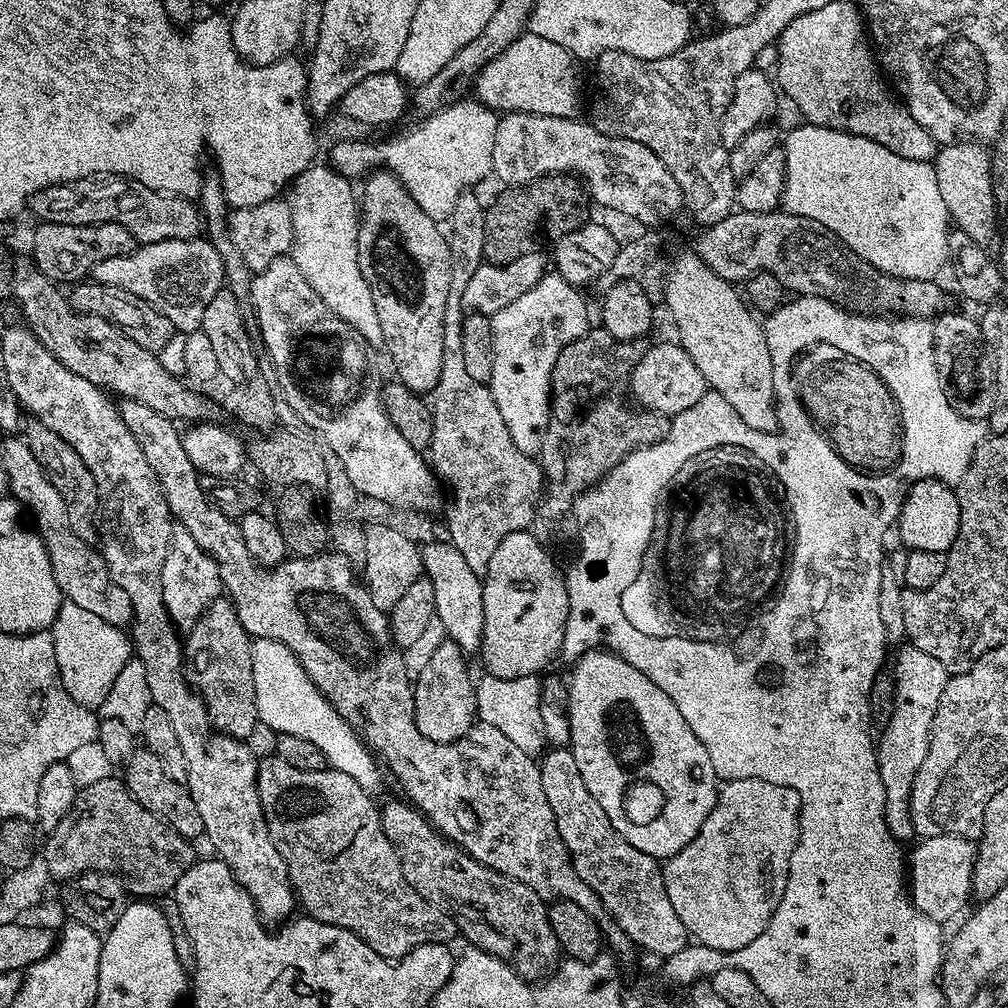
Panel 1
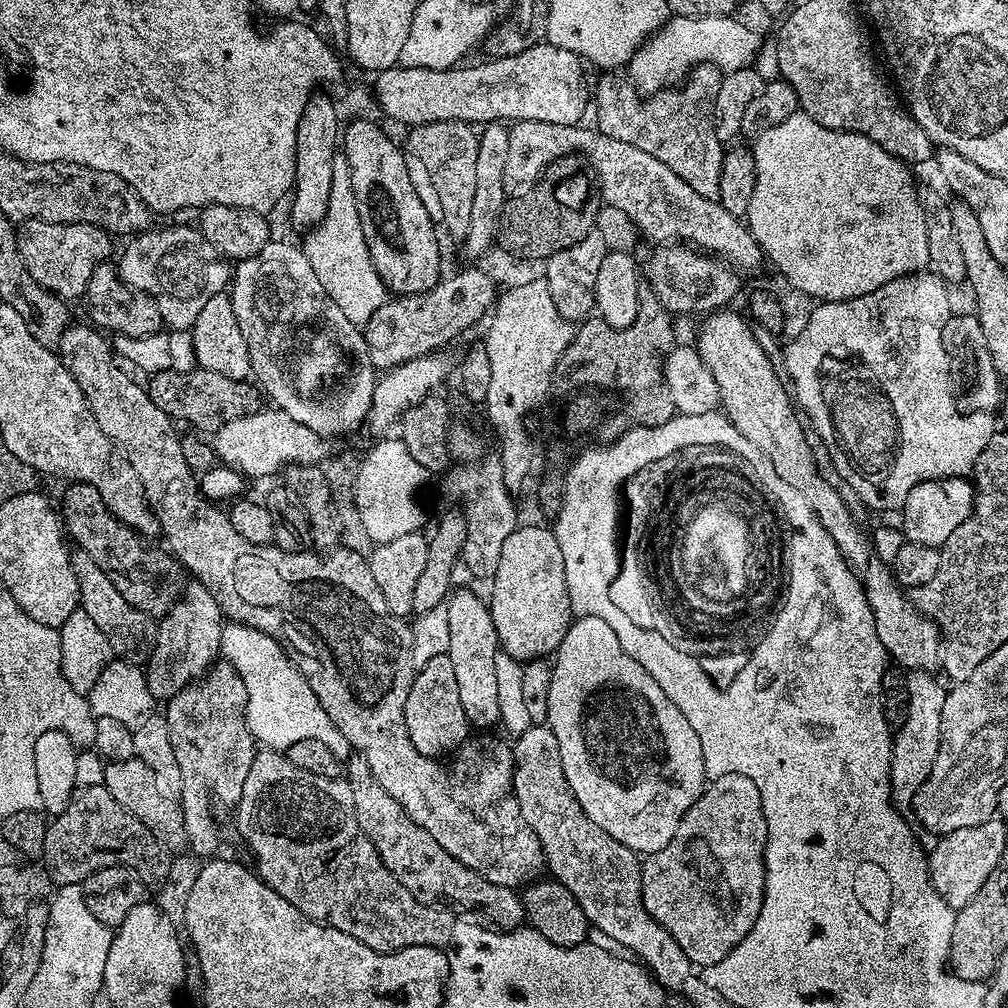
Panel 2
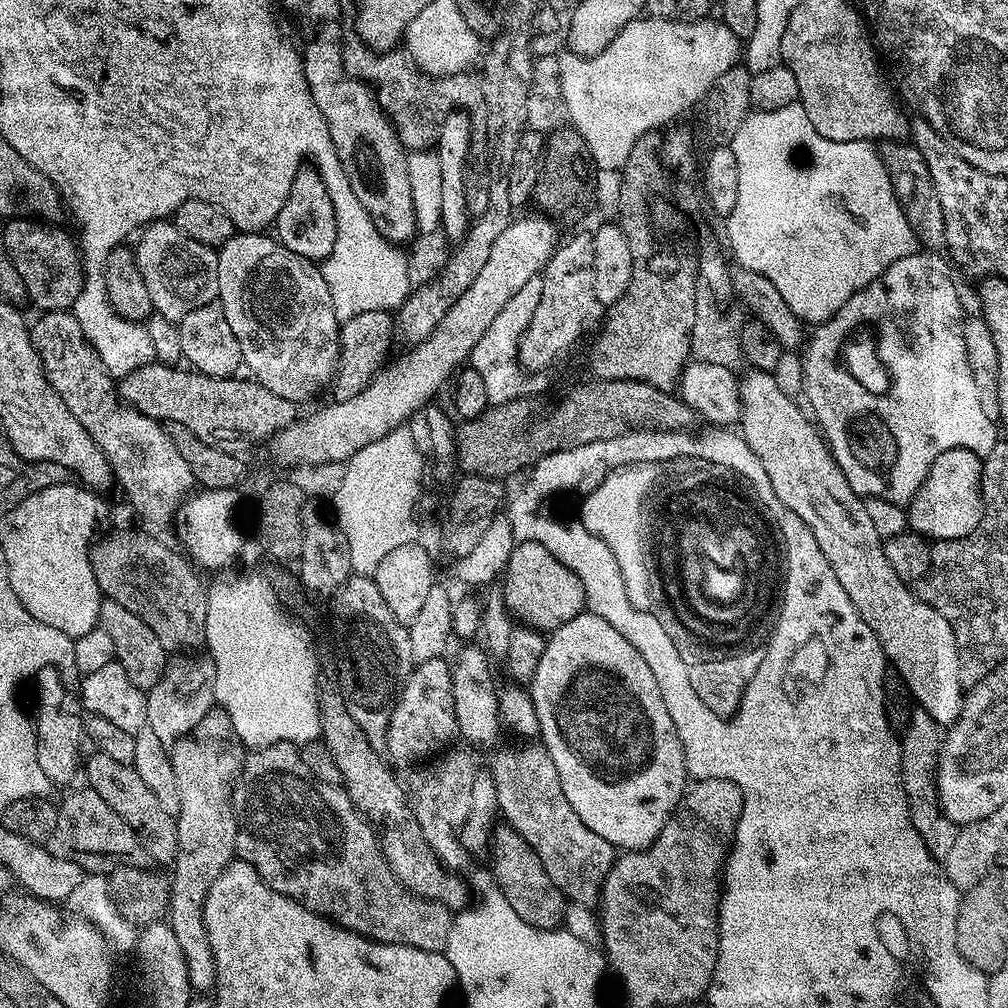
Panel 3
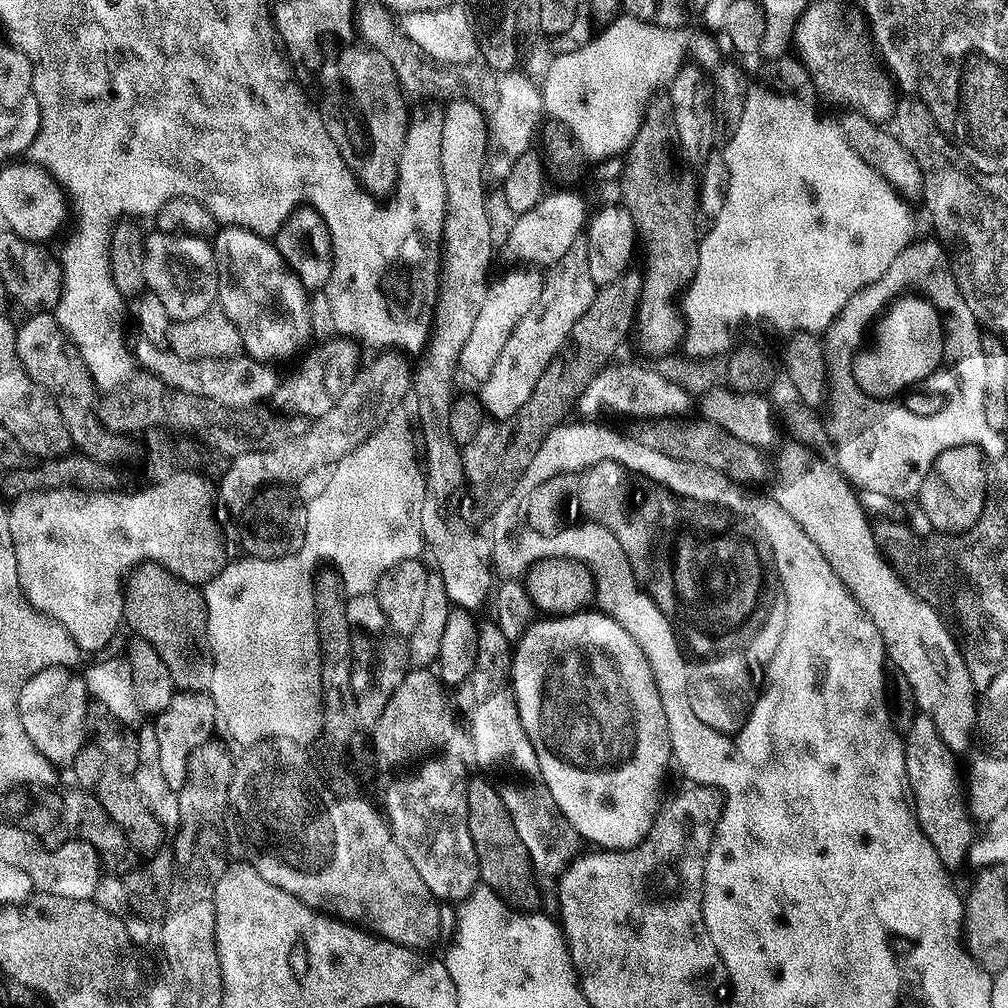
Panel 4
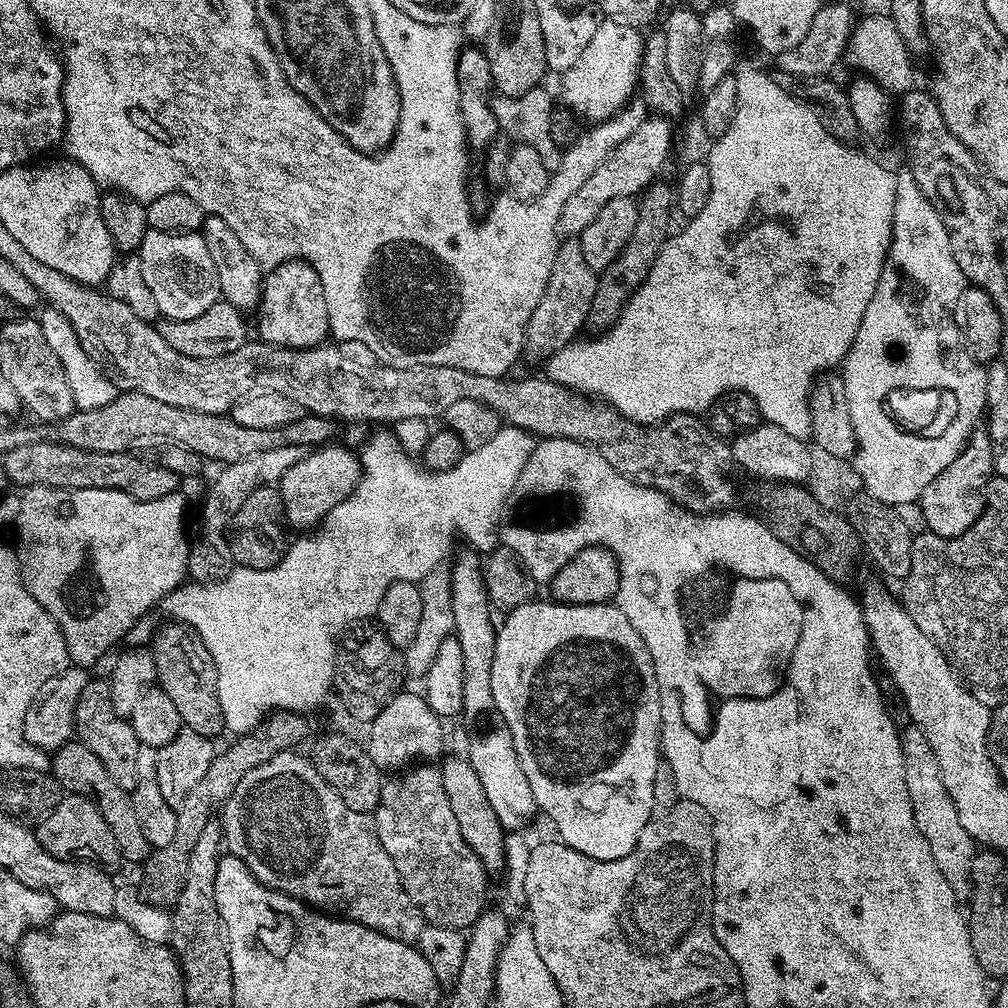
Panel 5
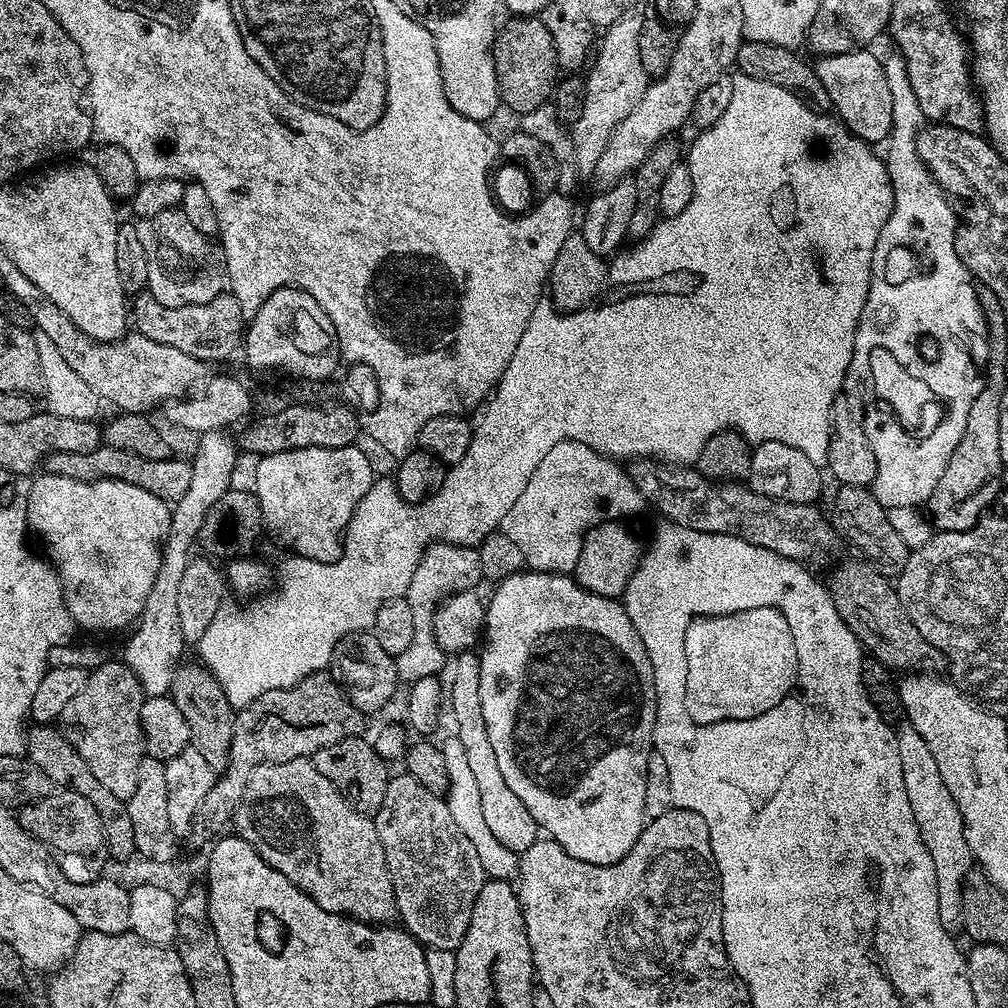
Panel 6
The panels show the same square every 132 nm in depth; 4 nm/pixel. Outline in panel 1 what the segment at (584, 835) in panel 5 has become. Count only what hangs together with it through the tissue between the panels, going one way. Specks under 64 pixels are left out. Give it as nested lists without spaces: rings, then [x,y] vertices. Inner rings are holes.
[[[607,650],[585,652],[579,660],[575,661],[573,668],[576,669],[573,670],[572,677],[569,675],[566,680],[568,689],[566,703],[570,722],[568,744],[574,754],[574,762],[578,762],[578,774],[582,774],[582,782],[586,790],[590,790],[594,802],[598,802],[598,806],[606,810],[606,818],[610,818],[614,830],[622,834],[622,838],[626,838],[630,846],[638,846],[642,854],[650,854],[658,862],[669,860],[696,837],[698,830],[702,830],[702,822],[706,822],[710,810],[714,810],[716,805],[718,777],[714,774],[714,766],[710,766],[710,754],[706,754],[706,746],[698,742],[698,734],[694,734],[694,730],[686,726],[686,718],[682,718],[678,706],[674,706],[674,702],[670,702],[670,698],[666,698],[666,694],[662,694],[662,690],[658,690],[658,686],[654,686],[654,682],[650,682],[646,674],[642,674],[642,670],[634,670],[634,666],[630,666],[630,662],[626,662],[621,656]]]

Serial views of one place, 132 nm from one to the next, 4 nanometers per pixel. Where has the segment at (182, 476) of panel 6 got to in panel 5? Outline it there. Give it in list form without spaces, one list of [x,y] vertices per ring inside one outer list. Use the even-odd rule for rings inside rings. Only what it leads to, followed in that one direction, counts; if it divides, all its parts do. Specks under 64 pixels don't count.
[[[33,442],[3,453],[2,467],[9,481],[13,485],[20,484],[21,489],[50,486],[74,490],[118,490],[135,500],[166,498],[166,494],[181,487],[181,477],[158,464],[155,459],[143,460],[140,456],[132,456],[136,454],[131,451],[95,452],[78,450],[69,444],[51,443]]]

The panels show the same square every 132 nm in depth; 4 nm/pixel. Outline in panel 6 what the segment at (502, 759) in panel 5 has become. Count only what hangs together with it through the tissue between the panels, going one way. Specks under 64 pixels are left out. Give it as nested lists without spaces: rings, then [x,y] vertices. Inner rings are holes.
[[[469,650],[459,653],[455,660],[456,665],[452,668],[452,720],[456,723],[454,736],[462,742],[470,770],[478,781],[478,794],[482,797],[482,815],[486,826],[494,838],[506,846],[506,850],[514,850],[517,854],[525,852],[538,839],[538,829],[526,806],[522,806],[518,794],[506,786],[502,770],[498,770],[498,758],[494,758],[494,746],[490,746],[490,734],[486,734],[486,722],[482,718],[482,702],[478,698],[480,657],[475,651]]]

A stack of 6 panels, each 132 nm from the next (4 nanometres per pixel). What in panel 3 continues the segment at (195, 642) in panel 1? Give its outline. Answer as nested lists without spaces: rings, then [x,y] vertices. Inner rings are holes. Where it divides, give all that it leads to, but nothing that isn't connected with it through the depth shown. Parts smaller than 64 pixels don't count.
[[[214,706],[206,718],[190,730],[190,734],[171,745],[170,755],[180,814],[175,817],[178,830],[178,850],[174,861],[176,877],[173,875],[170,880],[166,923],[172,928],[174,937],[178,938],[185,956],[191,991],[208,994],[216,986],[216,967],[214,950],[210,950],[204,925],[204,903],[214,878],[218,878],[218,874],[222,874],[236,856],[232,785],[244,766],[246,749],[234,730],[234,722],[230,722],[223,708]]]

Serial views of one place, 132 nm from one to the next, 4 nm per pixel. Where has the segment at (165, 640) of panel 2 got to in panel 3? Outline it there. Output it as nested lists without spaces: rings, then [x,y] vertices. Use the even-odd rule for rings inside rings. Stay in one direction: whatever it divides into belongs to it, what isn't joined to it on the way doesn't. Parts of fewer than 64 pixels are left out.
[[[180,654],[176,661],[165,667],[160,681],[147,689],[146,727],[158,734],[158,742],[171,746],[181,740],[214,707],[214,662],[207,654]]]

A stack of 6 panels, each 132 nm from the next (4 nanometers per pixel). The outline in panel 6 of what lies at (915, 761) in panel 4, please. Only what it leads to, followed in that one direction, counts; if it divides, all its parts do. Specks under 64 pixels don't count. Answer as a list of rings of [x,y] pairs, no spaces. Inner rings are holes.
[[[904,722],[899,725],[896,741],[898,758],[902,758],[902,782],[906,782],[906,798],[910,798],[910,810],[914,810],[914,822],[918,822],[922,842],[926,842],[926,850],[930,850],[930,858],[934,858],[938,886],[938,918],[947,932],[956,934],[964,926],[964,880],[974,868],[972,851],[966,842],[962,814],[950,790],[946,790],[946,782],[942,782],[942,773],[938,771],[934,754],[930,754],[930,746],[926,746],[922,734],[918,734],[918,730],[914,730],[911,724]]]

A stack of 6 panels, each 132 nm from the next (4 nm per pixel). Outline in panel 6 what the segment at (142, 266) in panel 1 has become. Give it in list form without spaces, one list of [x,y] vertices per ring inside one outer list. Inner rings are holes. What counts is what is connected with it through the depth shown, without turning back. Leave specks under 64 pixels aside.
[[[179,208],[162,210],[162,214],[143,217],[136,224],[139,241],[146,246],[148,267],[147,291],[162,306],[194,306],[210,302],[226,288],[223,251],[215,239],[194,230]]]

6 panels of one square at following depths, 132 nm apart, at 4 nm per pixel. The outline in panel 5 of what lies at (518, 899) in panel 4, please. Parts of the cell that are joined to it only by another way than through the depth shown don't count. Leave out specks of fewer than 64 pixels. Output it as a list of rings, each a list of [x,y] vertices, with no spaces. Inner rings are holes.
[[[463,755],[447,756],[439,761],[438,767],[442,778],[442,790],[446,790],[446,798],[450,798],[450,810],[454,810],[454,818],[458,818],[458,830],[462,830],[466,846],[470,846],[470,850],[478,854],[485,873],[503,873],[506,829],[500,825],[498,816],[494,814],[490,802],[486,799],[482,781],[474,771],[474,766]]]

